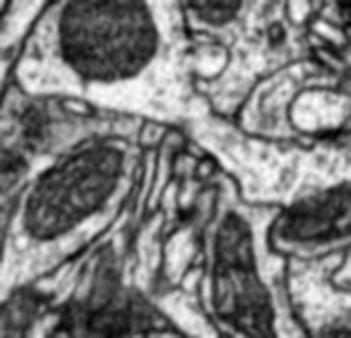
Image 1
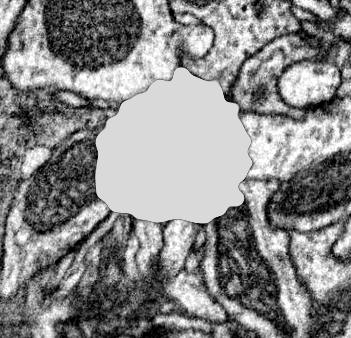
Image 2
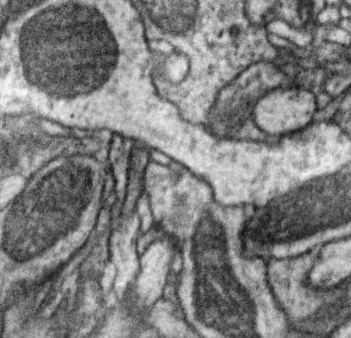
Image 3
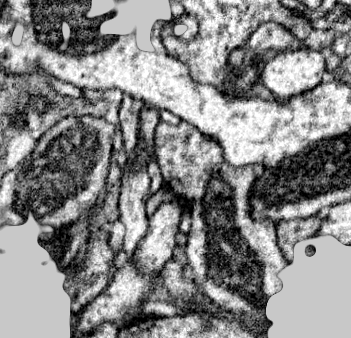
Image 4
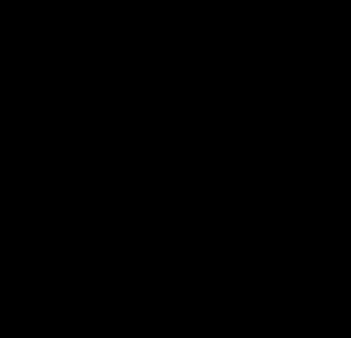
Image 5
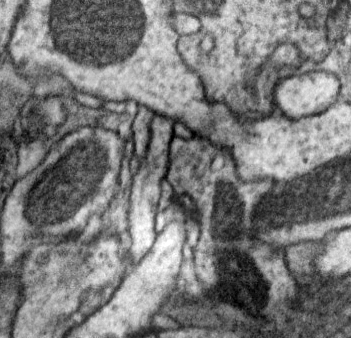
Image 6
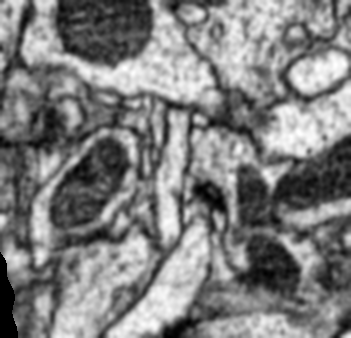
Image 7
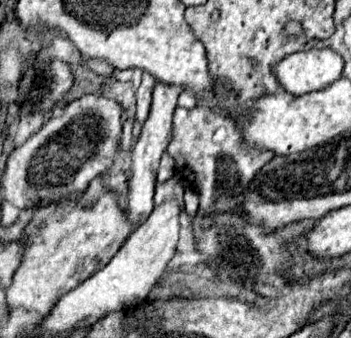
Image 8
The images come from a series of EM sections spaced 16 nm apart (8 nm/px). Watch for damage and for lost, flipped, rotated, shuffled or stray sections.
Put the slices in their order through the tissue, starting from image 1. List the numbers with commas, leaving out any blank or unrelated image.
1, 2, 3, 4, 6, 7, 8

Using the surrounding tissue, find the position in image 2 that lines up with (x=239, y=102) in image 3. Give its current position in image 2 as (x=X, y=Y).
(x=263, y=75)

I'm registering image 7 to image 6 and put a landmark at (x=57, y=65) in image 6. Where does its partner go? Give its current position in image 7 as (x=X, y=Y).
(x=69, y=67)

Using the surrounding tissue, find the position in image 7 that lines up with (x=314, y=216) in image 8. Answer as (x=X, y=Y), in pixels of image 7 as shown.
(x=343, y=216)

